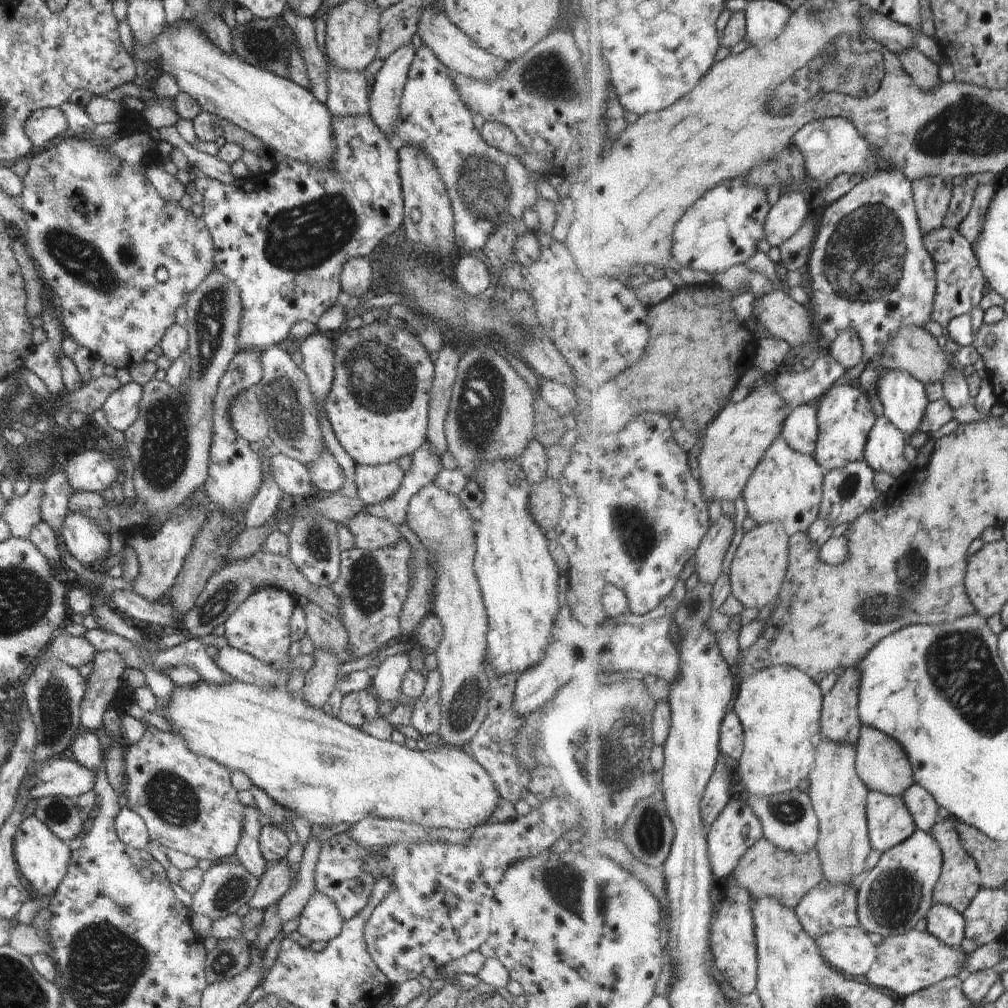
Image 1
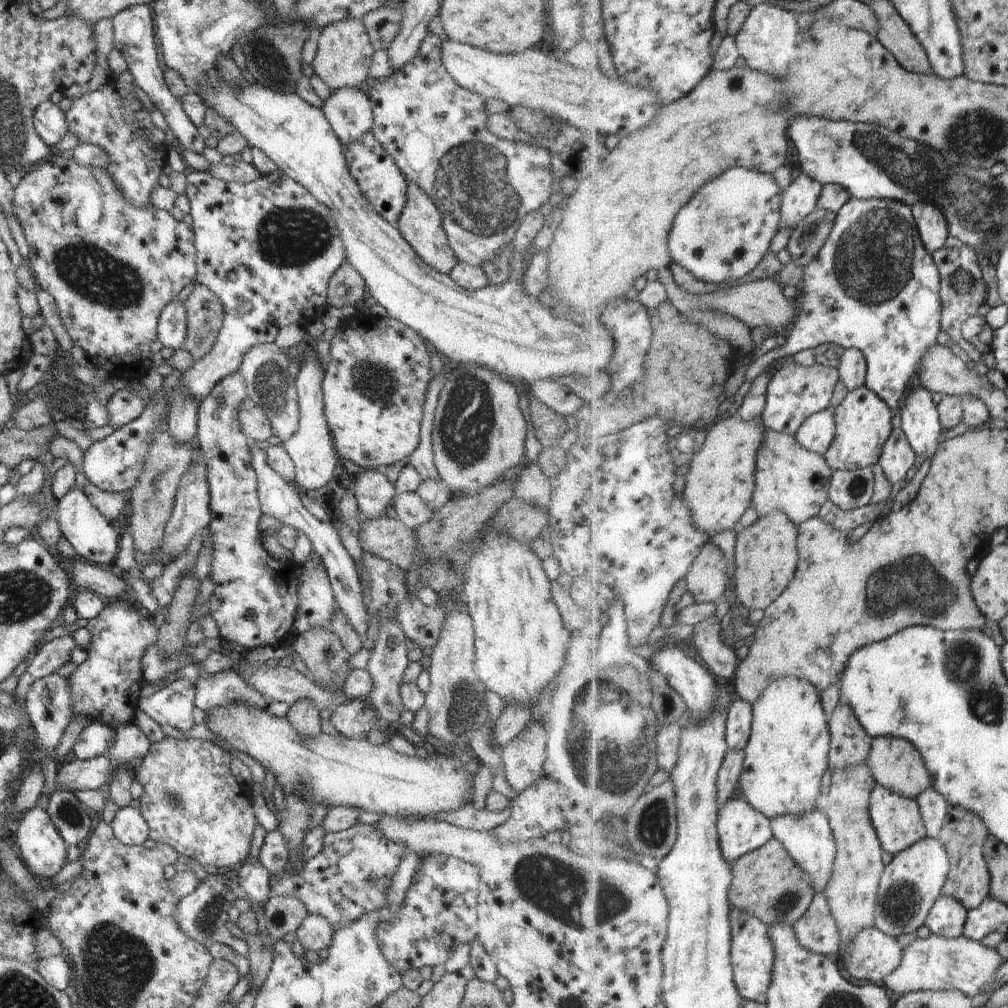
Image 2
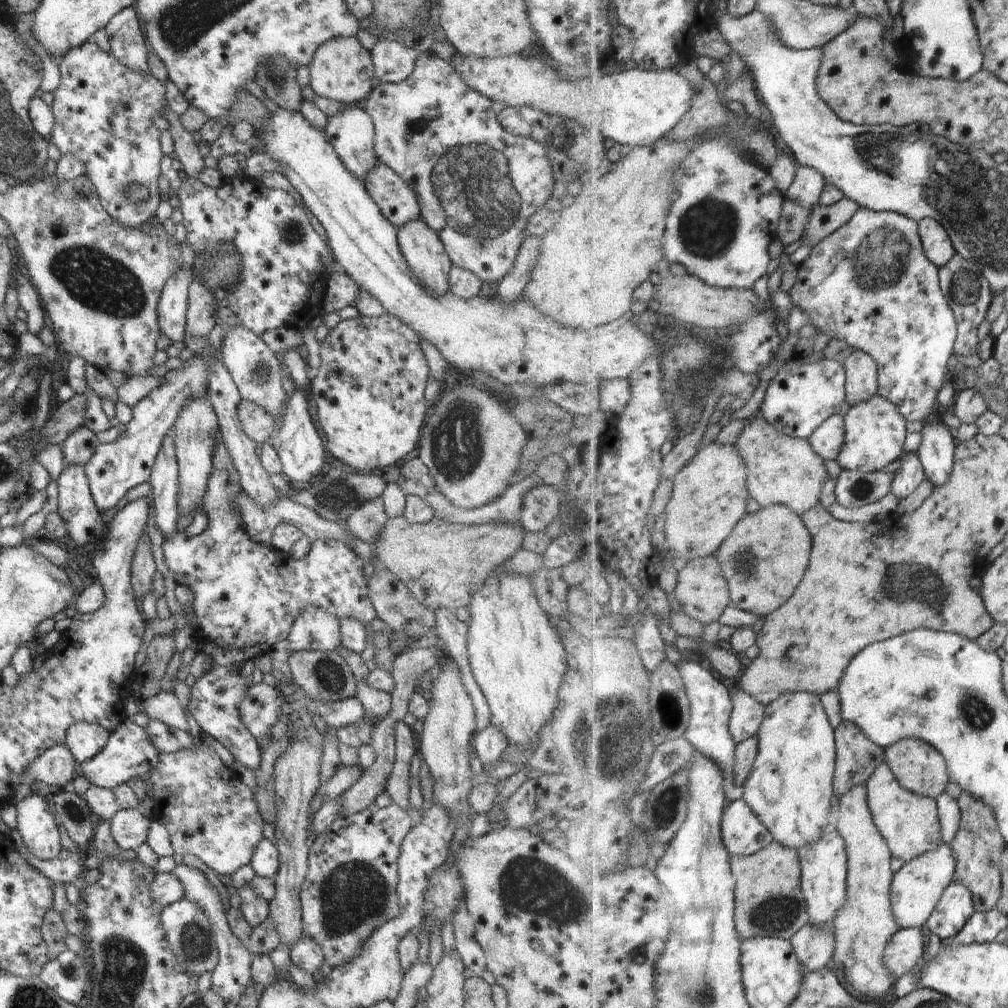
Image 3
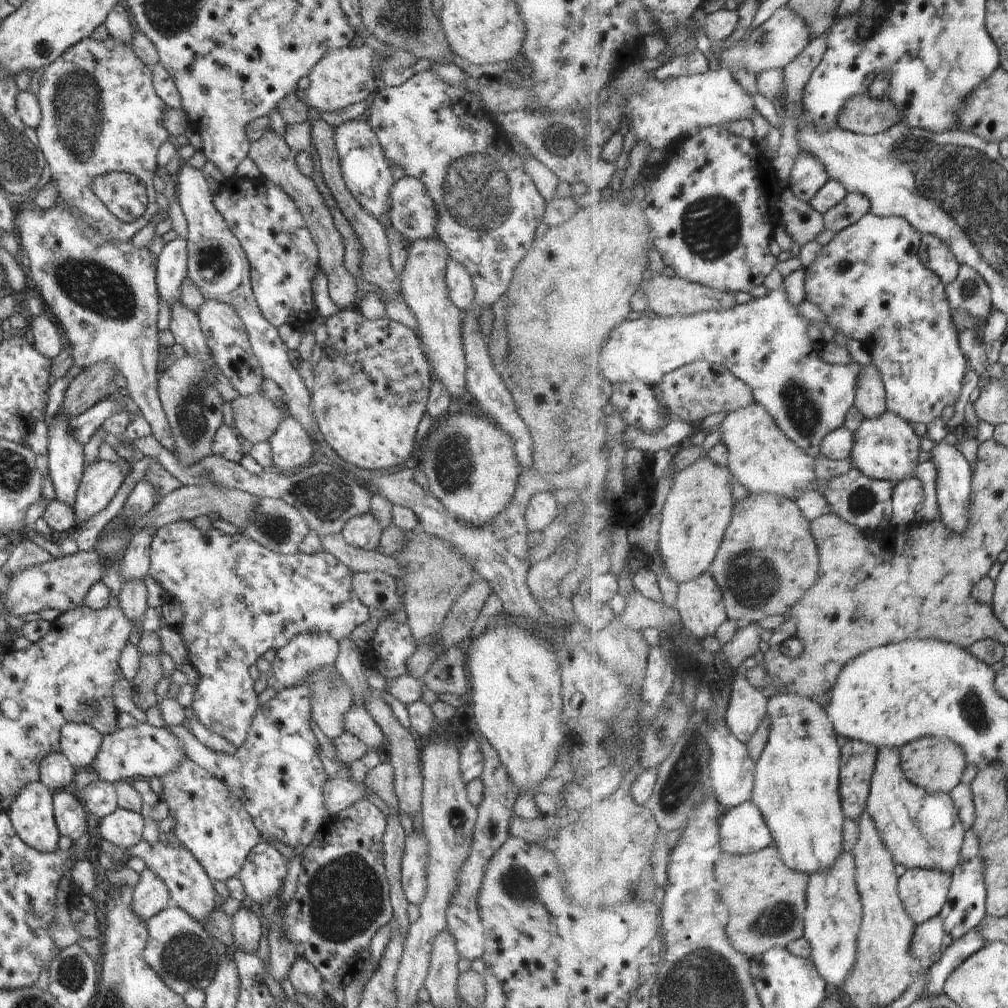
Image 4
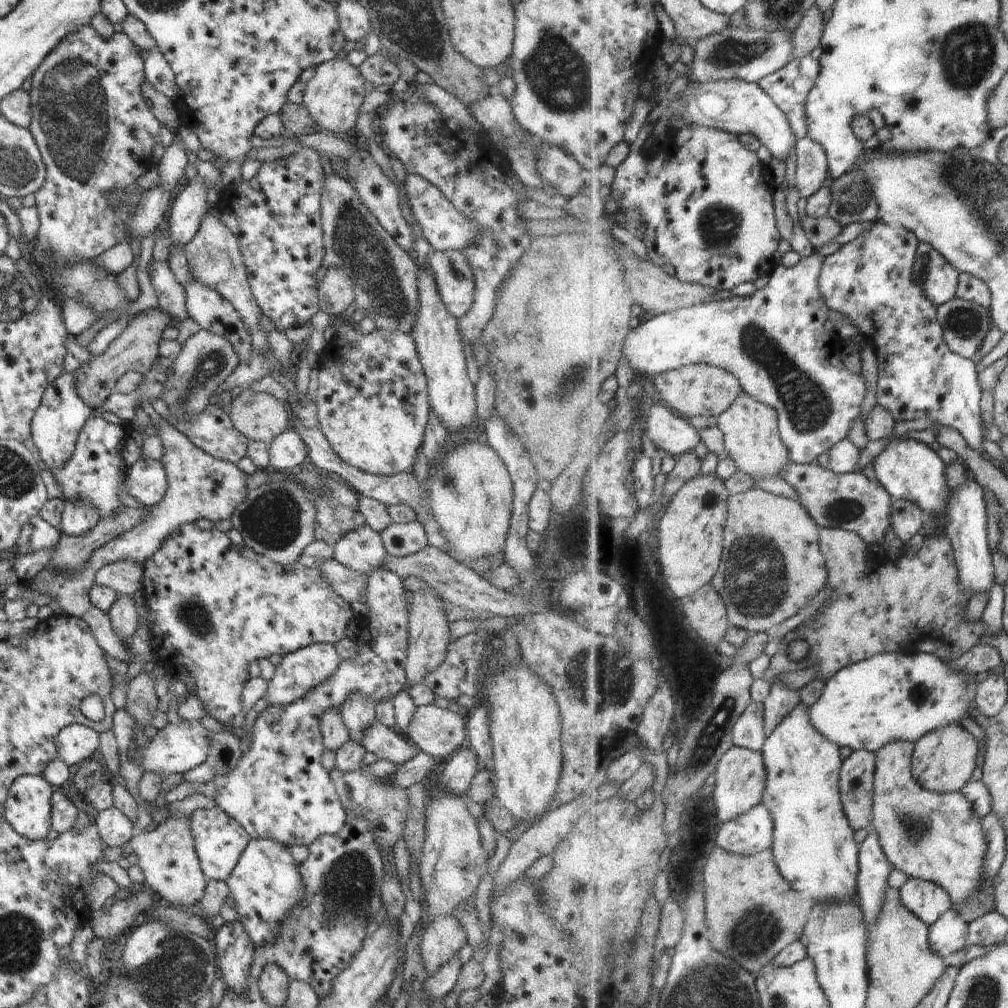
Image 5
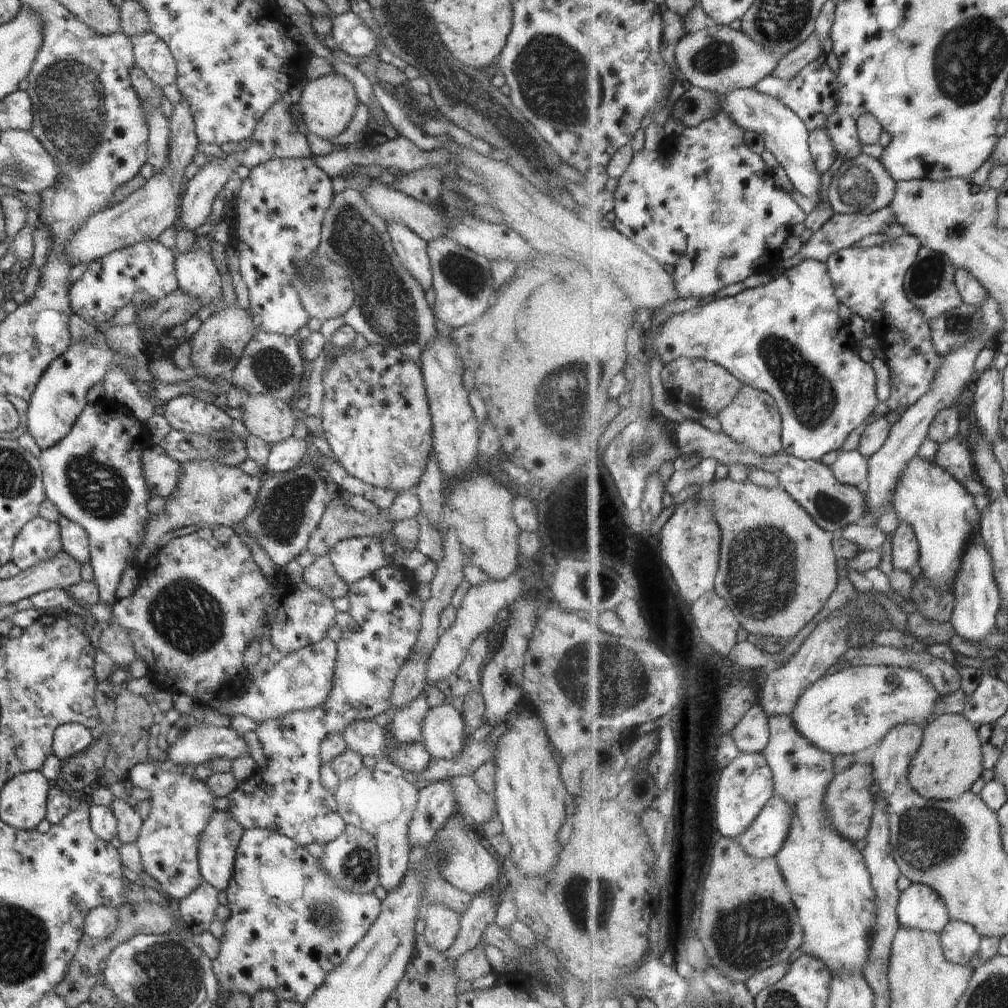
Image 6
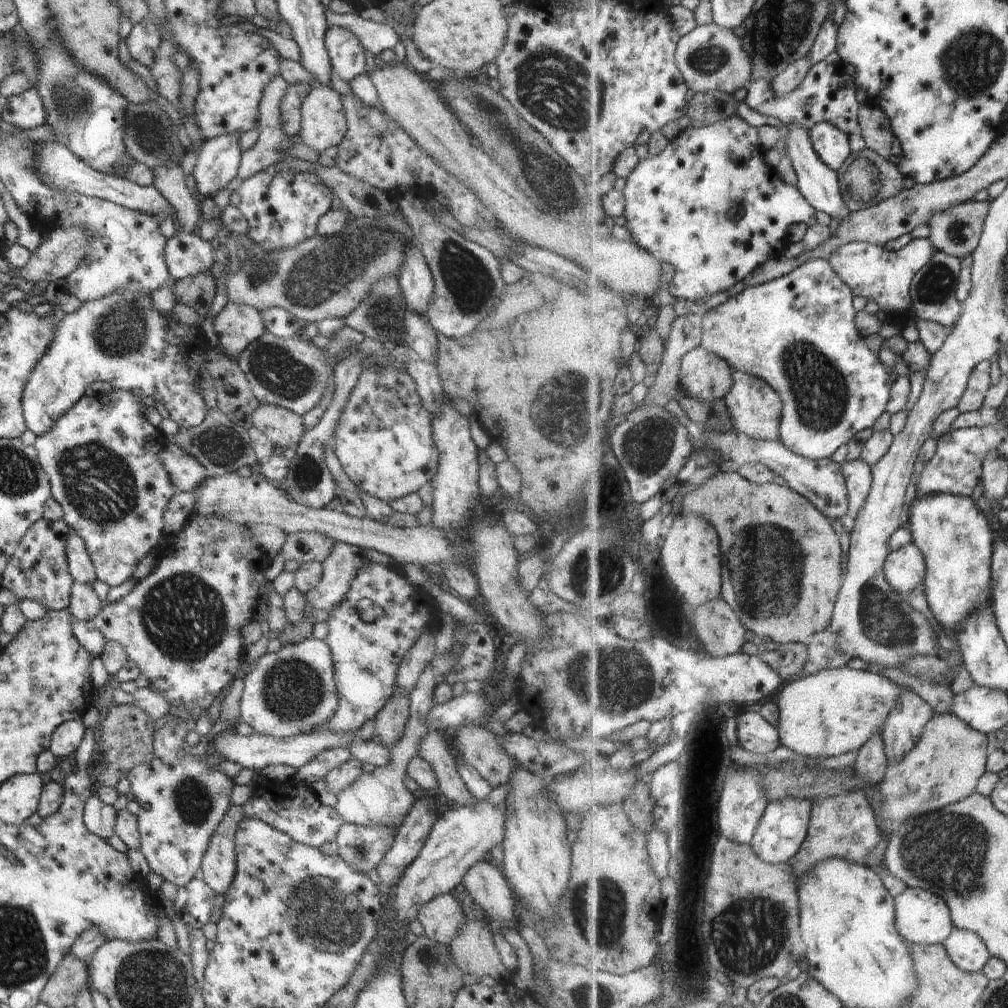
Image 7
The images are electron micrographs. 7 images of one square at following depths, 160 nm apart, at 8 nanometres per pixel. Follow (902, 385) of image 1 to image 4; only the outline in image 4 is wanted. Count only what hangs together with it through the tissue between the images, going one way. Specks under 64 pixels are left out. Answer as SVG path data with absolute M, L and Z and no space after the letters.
M944 440L933 448L932 454L939 470L936 499L940 499L941 518L950 528L964 532L971 523L975 470L956 445L946 443Z

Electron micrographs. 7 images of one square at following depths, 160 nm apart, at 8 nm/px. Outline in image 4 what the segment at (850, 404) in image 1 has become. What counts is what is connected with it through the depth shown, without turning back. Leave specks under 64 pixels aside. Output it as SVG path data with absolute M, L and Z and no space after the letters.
M890 410L875 419L864 418L855 432L856 446L852 451L853 468L873 479L890 479L895 484L917 474L921 466L922 437L916 434L912 423Z

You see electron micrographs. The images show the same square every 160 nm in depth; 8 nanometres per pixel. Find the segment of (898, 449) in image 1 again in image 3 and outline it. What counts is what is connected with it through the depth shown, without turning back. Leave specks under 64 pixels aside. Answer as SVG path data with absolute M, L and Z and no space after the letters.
M906 452L900 460L903 465L897 464L898 470L893 482L893 491L903 499L908 498L928 476L921 455L917 452Z

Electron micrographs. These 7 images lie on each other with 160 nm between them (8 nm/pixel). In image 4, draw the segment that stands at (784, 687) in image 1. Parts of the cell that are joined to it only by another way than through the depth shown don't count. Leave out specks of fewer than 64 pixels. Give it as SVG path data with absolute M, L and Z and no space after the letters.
M794 693L776 695L769 699L768 715L773 727L768 746L757 762L757 780L752 801L765 814L773 829L775 845L781 850L790 868L810 876L818 871L829 871L829 868L837 866L837 860L844 852L844 822L847 816L841 793L843 742L827 708L812 697Z

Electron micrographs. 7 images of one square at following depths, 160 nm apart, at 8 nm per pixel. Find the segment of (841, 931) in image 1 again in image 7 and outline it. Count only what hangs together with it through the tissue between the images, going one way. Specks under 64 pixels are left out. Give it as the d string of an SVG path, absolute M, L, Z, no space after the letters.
M956 927L945 942L950 958L966 971L980 972L992 956L984 939L974 931Z

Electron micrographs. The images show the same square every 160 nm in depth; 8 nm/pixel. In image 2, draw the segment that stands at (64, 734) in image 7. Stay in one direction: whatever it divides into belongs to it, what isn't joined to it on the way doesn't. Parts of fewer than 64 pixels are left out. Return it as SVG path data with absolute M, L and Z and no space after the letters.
M90 723L74 743L74 756L80 760L88 760L107 755L114 744L115 732L102 723Z

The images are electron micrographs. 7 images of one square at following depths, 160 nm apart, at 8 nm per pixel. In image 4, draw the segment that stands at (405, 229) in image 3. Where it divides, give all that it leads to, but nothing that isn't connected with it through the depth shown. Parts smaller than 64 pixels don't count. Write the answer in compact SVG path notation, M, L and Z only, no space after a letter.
M432 237L410 241L407 260L399 278L403 301L410 307L418 321L419 338L434 374L442 382L451 398L466 393L466 361L463 349L463 312L450 300L445 281L446 261L449 252L445 244Z

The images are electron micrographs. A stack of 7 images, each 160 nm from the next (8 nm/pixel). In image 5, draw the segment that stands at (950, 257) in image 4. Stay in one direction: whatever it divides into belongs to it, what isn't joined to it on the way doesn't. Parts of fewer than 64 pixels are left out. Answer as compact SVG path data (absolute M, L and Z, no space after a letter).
M921 243L915 264L914 276L919 283L925 286L927 295L936 303L943 305L949 300L957 298L957 292L961 284L961 276L963 273L957 269L947 258L943 252L940 252L934 245L930 243Z

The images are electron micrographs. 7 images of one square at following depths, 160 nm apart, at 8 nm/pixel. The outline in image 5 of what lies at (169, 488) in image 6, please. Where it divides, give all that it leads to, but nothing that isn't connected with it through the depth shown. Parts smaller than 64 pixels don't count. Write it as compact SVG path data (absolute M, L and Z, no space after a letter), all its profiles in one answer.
M142 456L128 468L124 485L125 491L140 504L153 507L166 494L167 472L160 460L147 460Z

